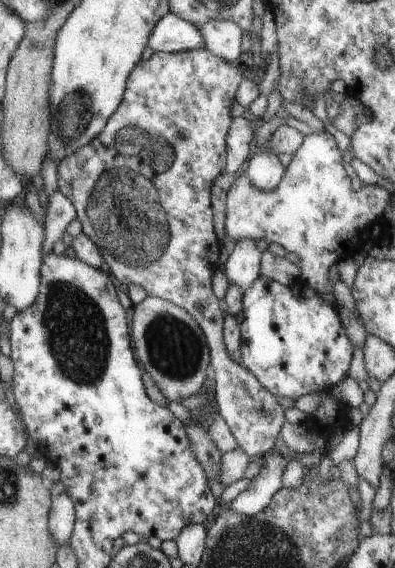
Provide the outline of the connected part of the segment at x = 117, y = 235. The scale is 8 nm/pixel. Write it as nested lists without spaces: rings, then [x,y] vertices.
[[[192,49],[177,53],[163,53],[156,51],[147,60],[140,60],[134,65],[132,72],[125,82],[125,92],[117,109],[106,121],[104,128],[87,145],[81,146],[73,153],[65,156],[57,162],[57,185],[59,190],[75,208],[76,218],[80,221],[81,232],[96,245],[100,251],[103,261],[109,266],[108,270],[118,279],[120,286],[124,288],[128,284],[138,284],[145,290],[147,296],[158,297],[162,300],[171,302],[183,308],[193,316],[204,333],[209,348],[209,371],[212,372],[214,380],[214,398],[217,404],[217,413],[226,422],[231,430],[234,440],[237,442],[238,450],[245,452],[249,457],[261,456],[274,448],[274,440],[279,434],[281,426],[285,422],[283,409],[273,394],[270,394],[258,381],[250,374],[249,370],[242,367],[231,358],[226,350],[225,343],[225,316],[226,310],[222,310],[222,298],[214,294],[214,274],[218,274],[219,266],[222,265],[222,242],[218,241],[214,230],[214,211],[212,209],[212,186],[214,179],[226,168],[226,150],[224,150],[224,136],[230,128],[232,116],[232,104],[238,102],[238,83],[242,80],[242,73],[229,62],[221,59],[218,55],[213,55],[206,49]]]

